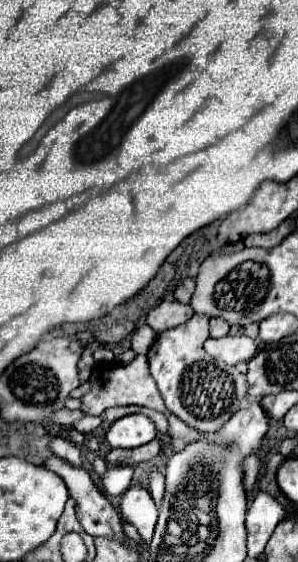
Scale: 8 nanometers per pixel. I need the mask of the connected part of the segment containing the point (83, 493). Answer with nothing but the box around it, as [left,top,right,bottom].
[48,457,122,537]

